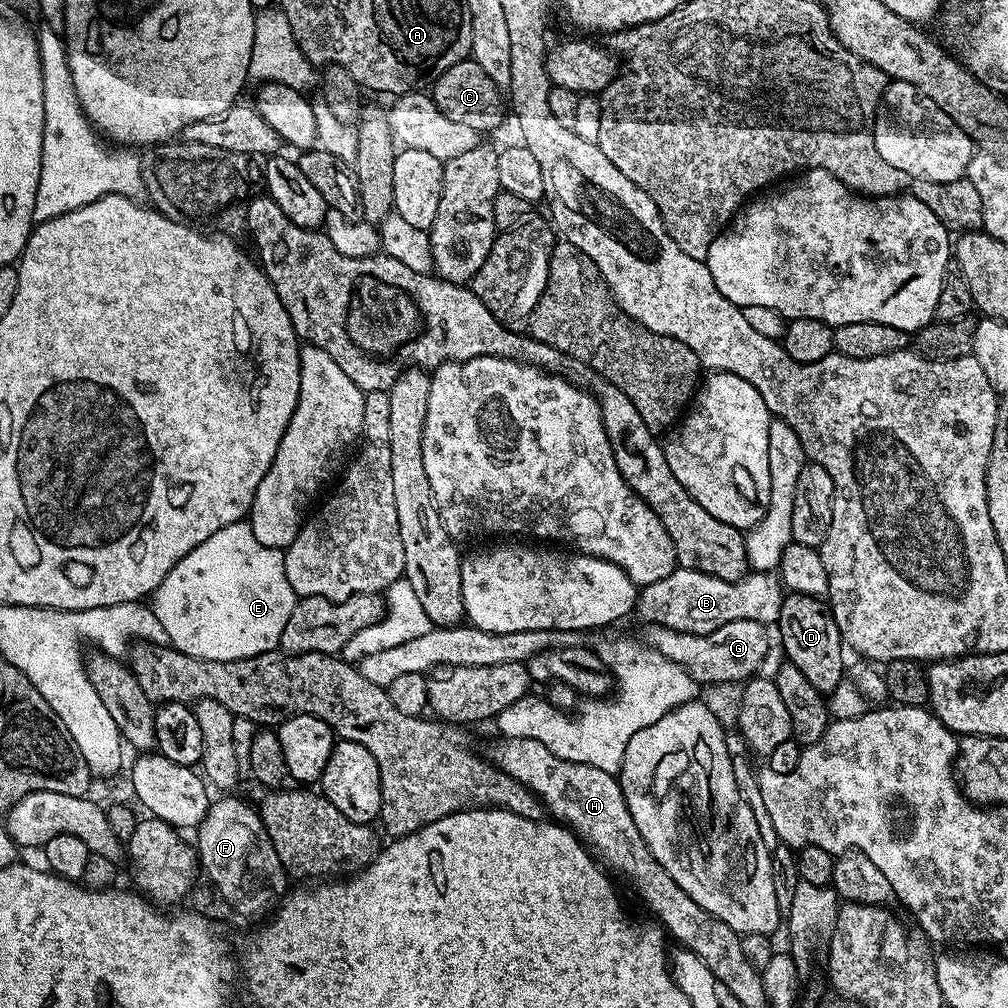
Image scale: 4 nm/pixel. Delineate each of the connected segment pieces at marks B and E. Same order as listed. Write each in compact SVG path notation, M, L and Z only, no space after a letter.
M677 567L666 578L643 585L637 593L635 615L645 625L665 625L679 633L710 634L730 621L757 621L765 626L777 623L784 590L777 577L750 572L740 580L714 578L700 571Z
M241 522L210 534L206 542L178 561L152 593L150 607L162 622L171 647L194 658L230 662L277 651L282 630L286 630L286 618L290 618L297 599L286 578L283 551L262 546L262 542L254 538L251 523Z

